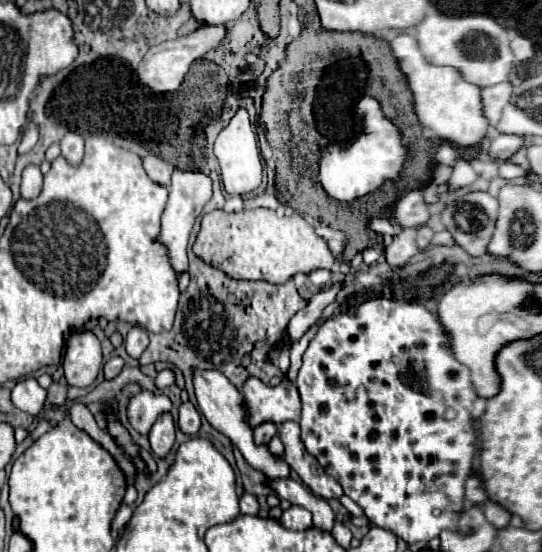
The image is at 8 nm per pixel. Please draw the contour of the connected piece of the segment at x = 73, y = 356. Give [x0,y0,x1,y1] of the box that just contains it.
[62,331,102,387]

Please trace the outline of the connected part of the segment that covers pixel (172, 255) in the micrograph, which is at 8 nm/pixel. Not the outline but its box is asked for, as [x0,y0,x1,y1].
[156,169,212,275]

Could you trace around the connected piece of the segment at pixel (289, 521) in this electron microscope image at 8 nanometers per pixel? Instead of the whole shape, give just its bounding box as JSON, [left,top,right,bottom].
[280,505,312,529]

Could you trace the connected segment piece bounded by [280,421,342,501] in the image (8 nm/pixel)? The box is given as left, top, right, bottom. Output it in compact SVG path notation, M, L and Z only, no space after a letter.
M290 421L282 425L282 435L280 435L286 451L284 451L284 461L300 475L304 485L308 485L318 497L322 499L340 499L342 497L342 487L336 479L326 475L322 467L318 467L318 461L302 447L300 441L300 431L298 423Z

